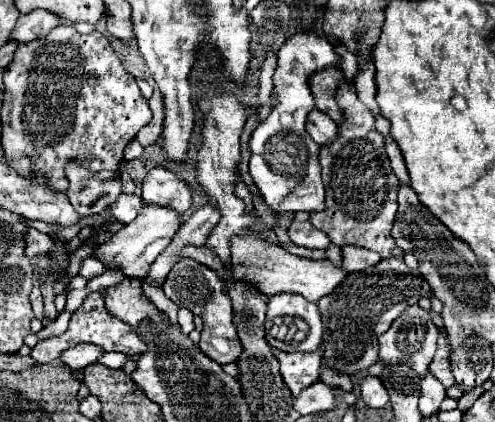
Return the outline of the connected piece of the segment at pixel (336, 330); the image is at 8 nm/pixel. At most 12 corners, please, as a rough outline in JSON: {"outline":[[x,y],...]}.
{"outline":[[402,258],[346,274],[318,300],[322,366],[378,360],[378,336],[432,294]]}

